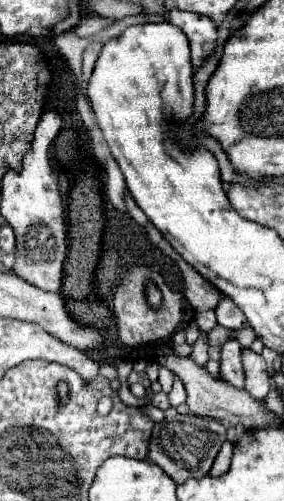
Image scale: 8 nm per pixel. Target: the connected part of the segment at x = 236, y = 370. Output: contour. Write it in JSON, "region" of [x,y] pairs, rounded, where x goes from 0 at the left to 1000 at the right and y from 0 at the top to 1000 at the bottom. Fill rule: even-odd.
{"region":[[[810,675],[782,691],[782,739],[775,754],[817,766],[824,774],[859,774],[859,731],[852,731],[852,691],[838,679]]]}

